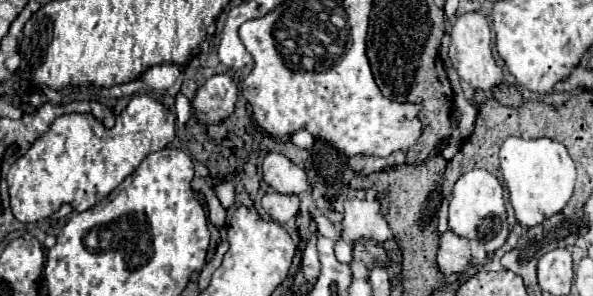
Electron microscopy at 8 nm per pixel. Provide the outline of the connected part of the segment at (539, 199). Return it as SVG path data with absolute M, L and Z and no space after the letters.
M508 137L500 147L500 169L510 191L518 223L528 229L540 225L544 219L560 213L572 197L576 169L564 145L552 139L520 139Z

